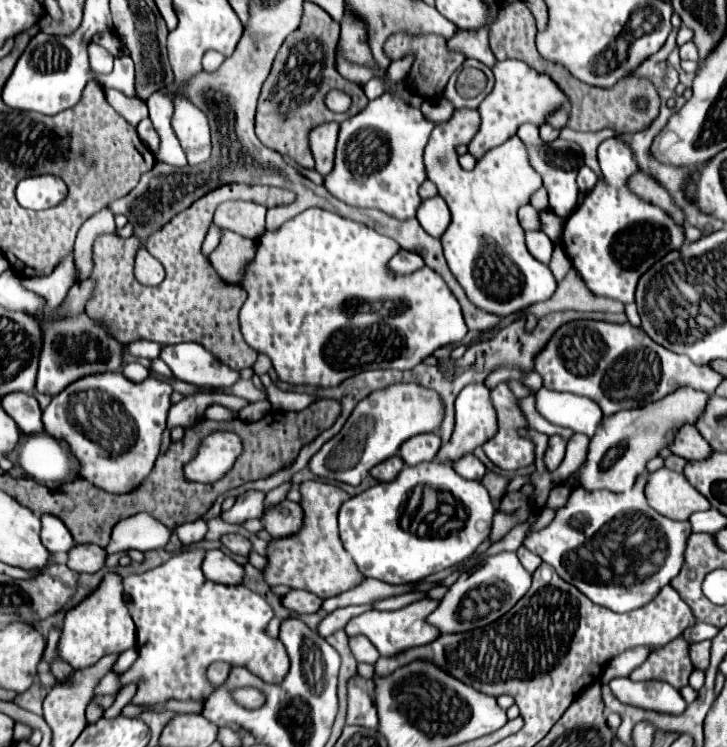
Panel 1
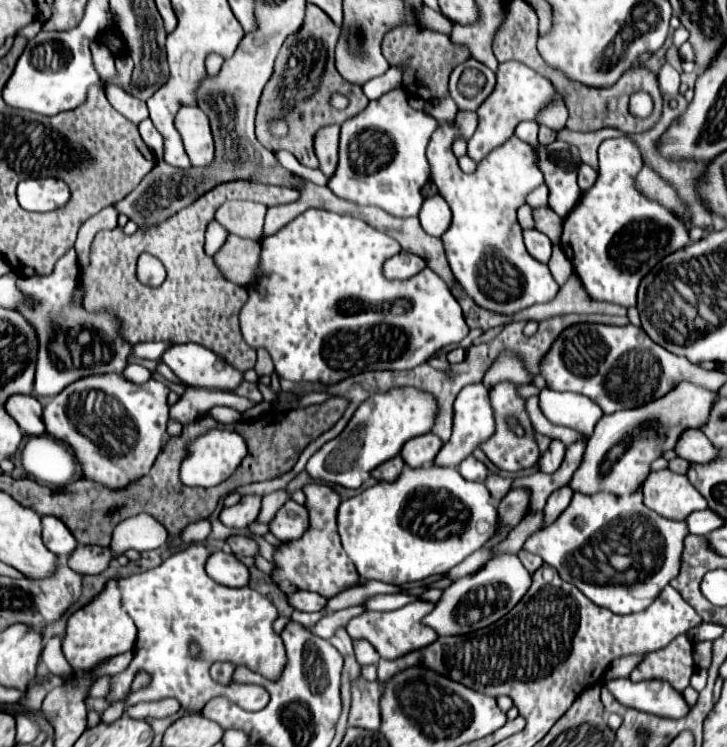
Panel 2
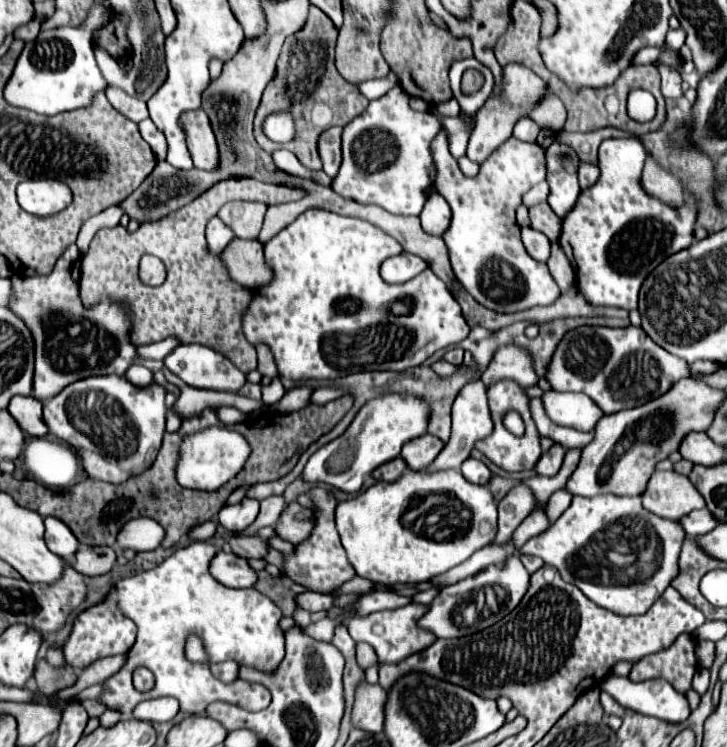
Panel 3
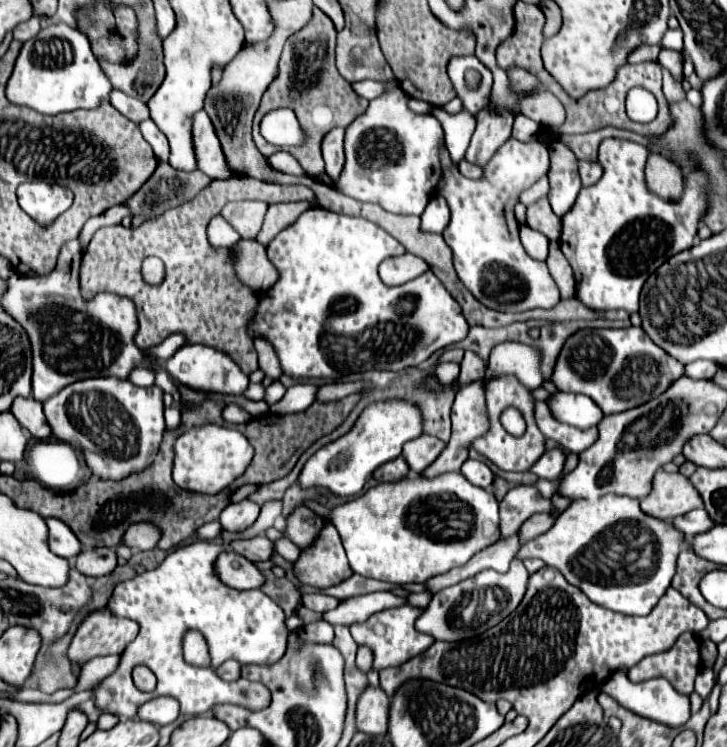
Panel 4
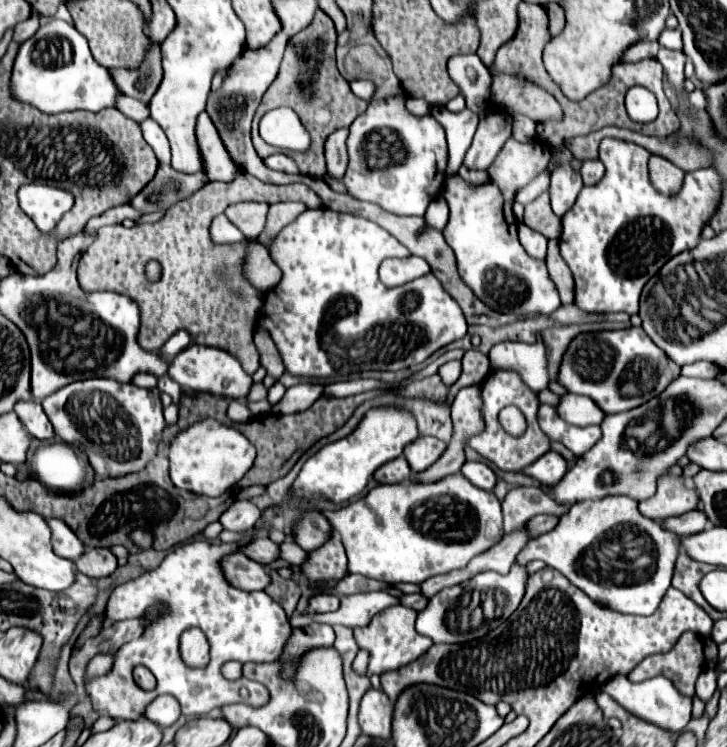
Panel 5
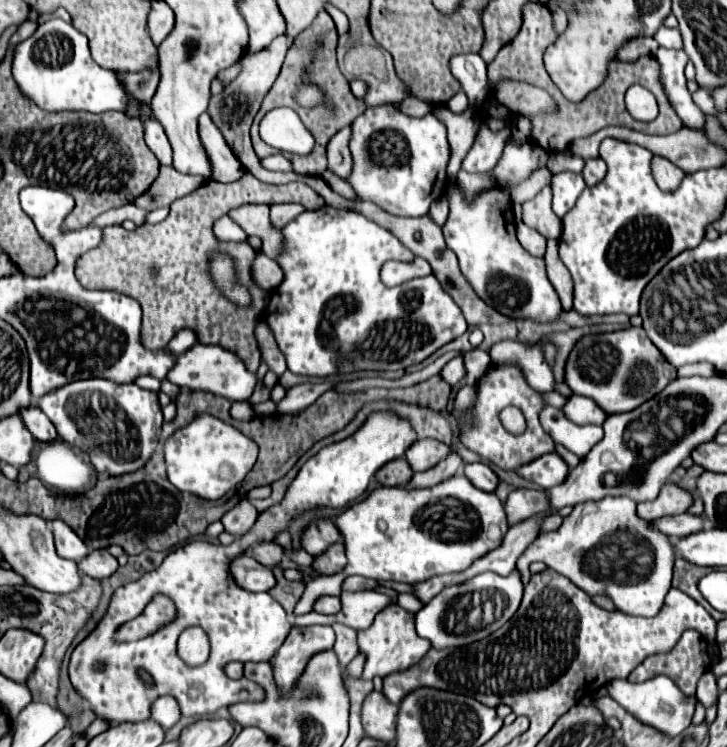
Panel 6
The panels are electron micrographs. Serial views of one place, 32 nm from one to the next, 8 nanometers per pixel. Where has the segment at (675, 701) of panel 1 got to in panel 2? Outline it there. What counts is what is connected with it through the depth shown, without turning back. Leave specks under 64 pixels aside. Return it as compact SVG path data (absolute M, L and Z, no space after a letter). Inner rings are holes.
M618 678L606 682L606 687L621 704L666 718L682 718L688 714L684 696L664 680L632 682Z

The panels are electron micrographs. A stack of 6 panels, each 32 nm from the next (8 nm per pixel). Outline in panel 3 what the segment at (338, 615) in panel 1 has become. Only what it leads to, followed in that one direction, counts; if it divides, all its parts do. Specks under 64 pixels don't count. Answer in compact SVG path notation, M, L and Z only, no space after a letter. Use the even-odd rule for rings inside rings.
M322 618L320 622L316 622L316 624L310 624L308 628L306 628L306 634L310 634L312 638L316 638L316 640L324 640L324 642L330 642L332 640L332 634L334 634L334 628L338 626L340 622L332 622L332 618Z

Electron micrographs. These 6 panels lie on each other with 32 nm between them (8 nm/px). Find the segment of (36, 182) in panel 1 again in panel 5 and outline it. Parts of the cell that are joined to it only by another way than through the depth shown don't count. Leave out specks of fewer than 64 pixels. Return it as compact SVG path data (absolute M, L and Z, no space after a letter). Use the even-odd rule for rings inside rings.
M32 182L20 186L18 202L42 232L50 232L62 214L70 210L70 192Z

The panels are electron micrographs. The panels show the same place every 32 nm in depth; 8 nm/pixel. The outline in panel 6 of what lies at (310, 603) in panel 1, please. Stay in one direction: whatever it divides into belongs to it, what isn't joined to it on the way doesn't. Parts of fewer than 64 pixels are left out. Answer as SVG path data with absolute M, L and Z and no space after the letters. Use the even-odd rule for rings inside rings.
M320 596L314 606L312 606L314 612L320 612L320 614L334 614L340 610L340 598L336 596Z

